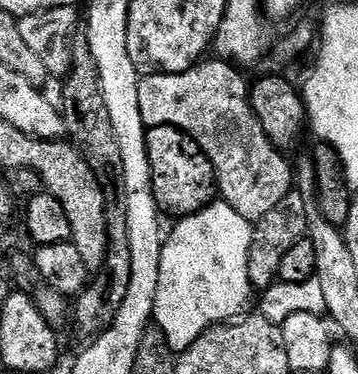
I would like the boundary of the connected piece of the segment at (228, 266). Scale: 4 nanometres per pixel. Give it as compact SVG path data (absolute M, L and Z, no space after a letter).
M221 200L177 222L162 245L153 321L162 329L165 345L181 352L211 326L237 319L245 311L242 309L254 294L248 274L254 228L238 210Z

